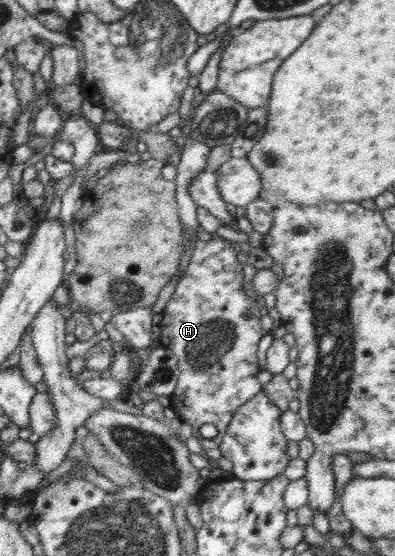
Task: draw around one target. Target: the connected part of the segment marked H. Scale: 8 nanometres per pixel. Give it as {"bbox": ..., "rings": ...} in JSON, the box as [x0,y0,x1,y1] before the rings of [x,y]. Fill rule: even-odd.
{"bbox":[156,236,267,450],"rings":[[[217,236],[208,241],[197,239],[190,265],[162,312],[160,337],[156,342],[176,355],[180,368],[176,389],[169,397],[169,407],[192,427],[190,432],[205,450],[218,448],[234,414],[244,403],[262,393],[263,386],[256,379],[260,371],[256,351],[260,340],[267,333],[261,326],[260,318],[260,307],[244,293],[244,273],[238,262],[237,246]],[[204,423],[212,423],[217,427],[218,434],[214,438],[206,439],[200,435],[198,429]]]}

